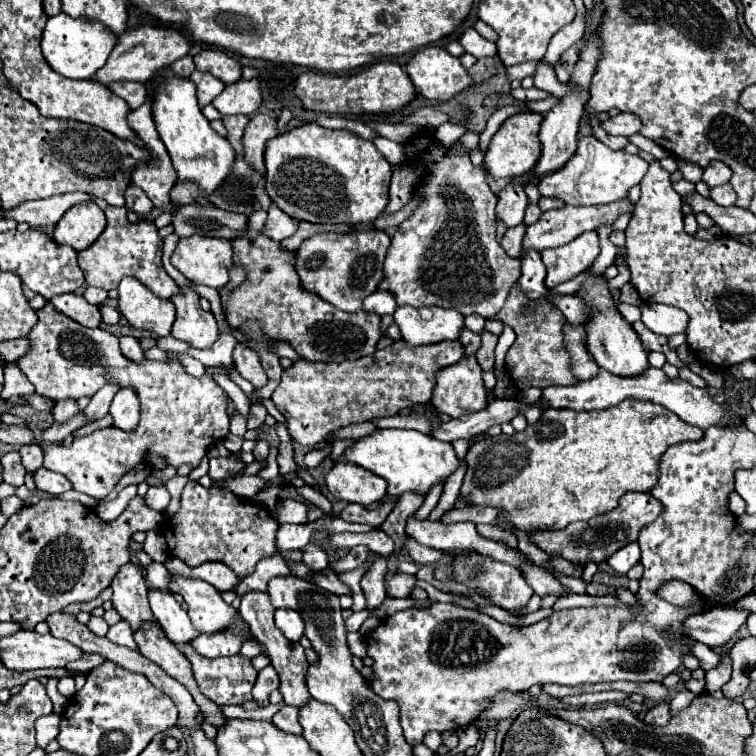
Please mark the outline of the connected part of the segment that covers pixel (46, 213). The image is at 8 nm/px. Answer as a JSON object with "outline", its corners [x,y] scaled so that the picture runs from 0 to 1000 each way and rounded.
{"outline":[[[111,254],[79,257],[79,259],[69,259],[63,265],[29,267],[16,278],[3,278],[3,288],[13,288],[19,294],[34,294],[42,302],[56,302],[63,296],[74,296],[93,272],[116,267],[116,265],[122,265],[122,259],[111,257]]]}

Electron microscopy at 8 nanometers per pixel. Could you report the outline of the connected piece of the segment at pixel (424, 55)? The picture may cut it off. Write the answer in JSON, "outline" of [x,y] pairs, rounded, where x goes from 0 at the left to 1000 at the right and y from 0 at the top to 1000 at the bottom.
{"outline":[[[561,61],[550,66],[542,79],[537,82],[537,95],[550,114],[550,119],[566,130],[566,132],[595,132],[601,124],[614,119],[616,114],[627,111],[627,107],[619,101],[619,95],[611,90],[608,79],[603,74],[595,74],[587,63],[582,61]]]}

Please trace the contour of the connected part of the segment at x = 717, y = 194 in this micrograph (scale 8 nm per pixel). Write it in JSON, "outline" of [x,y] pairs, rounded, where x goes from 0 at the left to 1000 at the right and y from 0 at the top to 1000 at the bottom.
{"outline":[[[955,243],[947,249],[939,249],[939,262],[950,270],[950,272],[971,272],[974,270],[974,254],[968,249],[968,243]]]}

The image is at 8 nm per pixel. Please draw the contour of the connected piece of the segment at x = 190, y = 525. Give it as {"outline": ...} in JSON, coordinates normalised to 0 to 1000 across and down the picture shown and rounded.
{"outline":[[[249,638],[241,648],[238,675],[217,688],[214,706],[220,712],[228,735],[235,735],[249,749],[265,749],[267,743],[296,743],[310,754],[315,765],[325,765],[339,754],[341,741],[357,735],[373,735],[381,743],[397,743],[399,728],[365,725],[368,690],[341,672],[333,661],[312,659],[302,648],[270,646],[262,638]]]}

